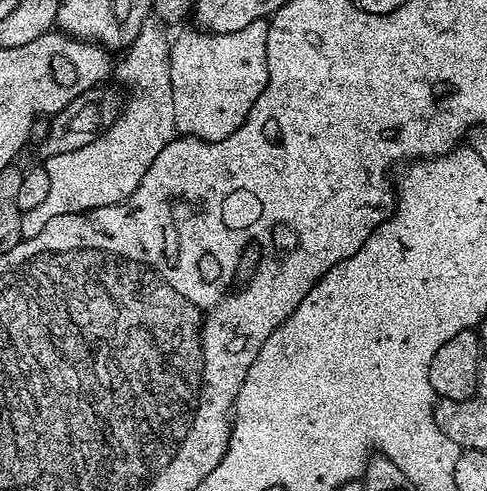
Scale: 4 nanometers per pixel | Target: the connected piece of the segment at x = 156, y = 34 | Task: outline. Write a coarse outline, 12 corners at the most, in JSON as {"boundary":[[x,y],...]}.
{"boundary":[[148,21],[118,64],[113,126],[46,160],[58,215],[123,203],[176,138],[171,43]]}

